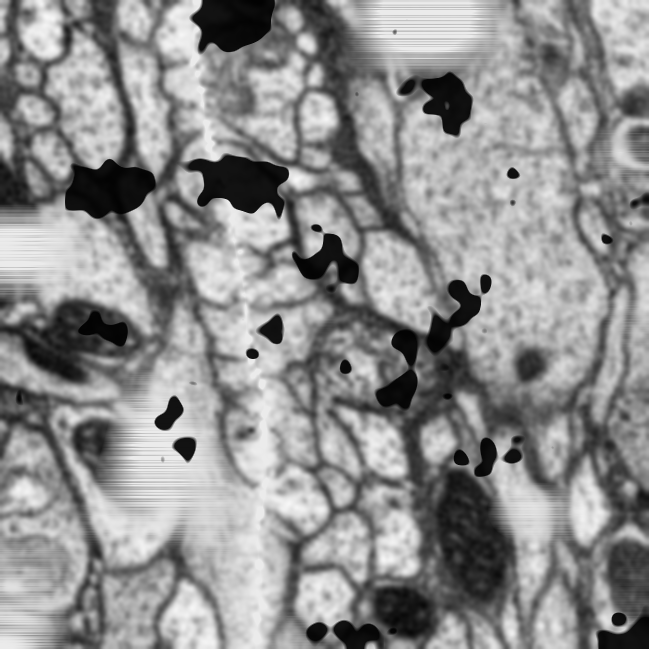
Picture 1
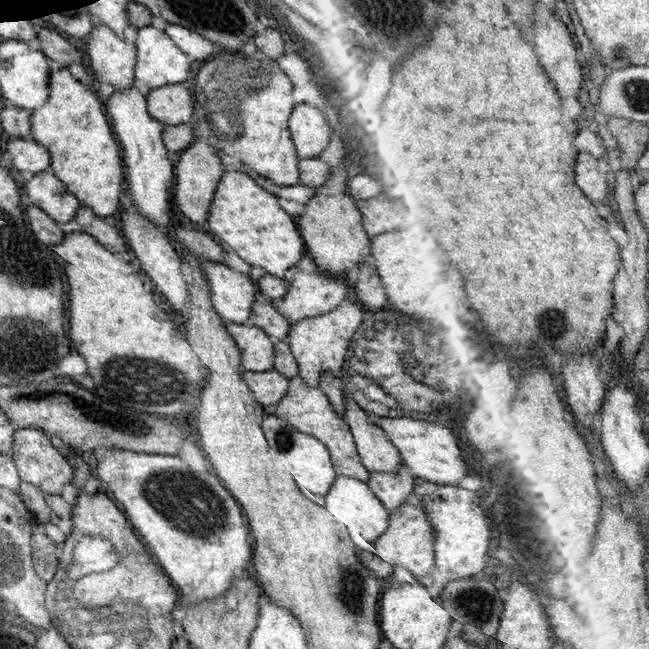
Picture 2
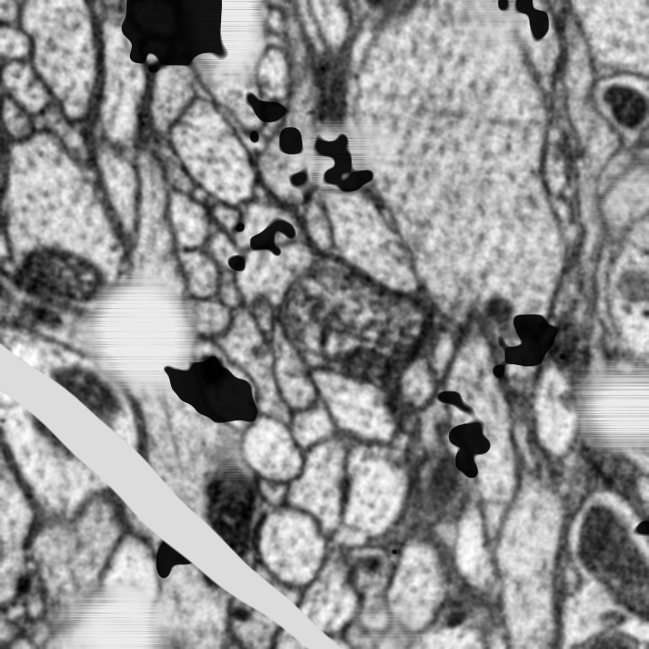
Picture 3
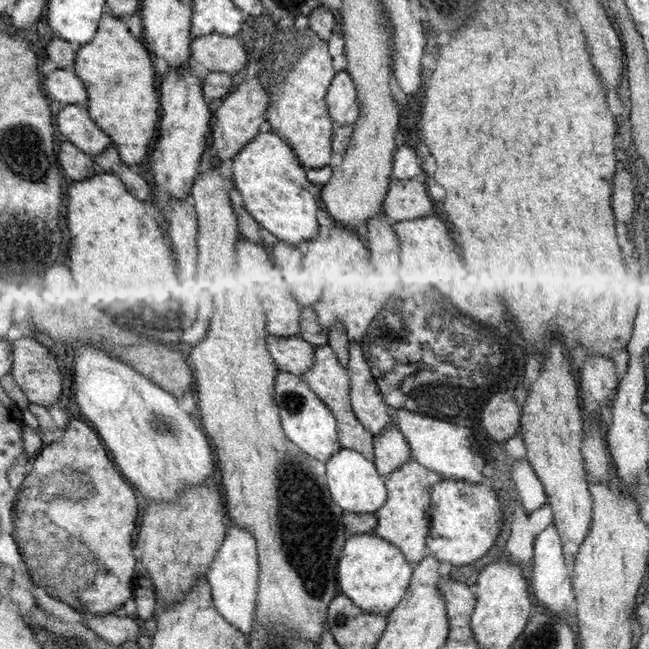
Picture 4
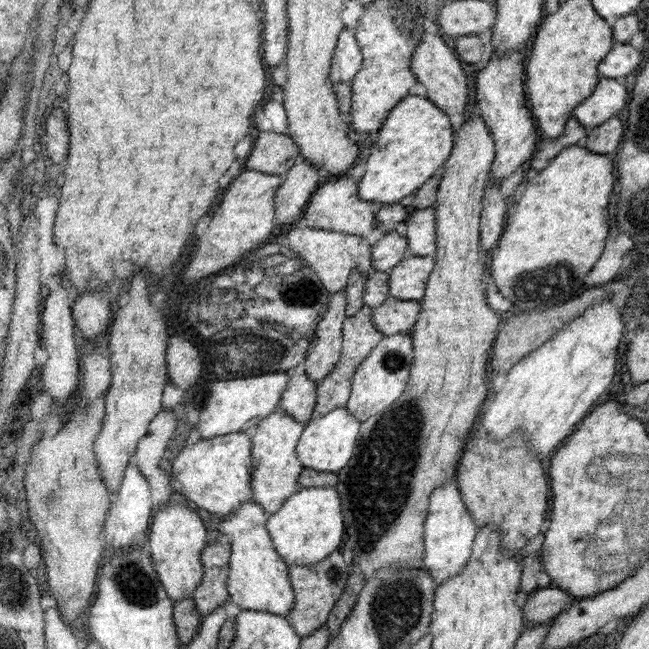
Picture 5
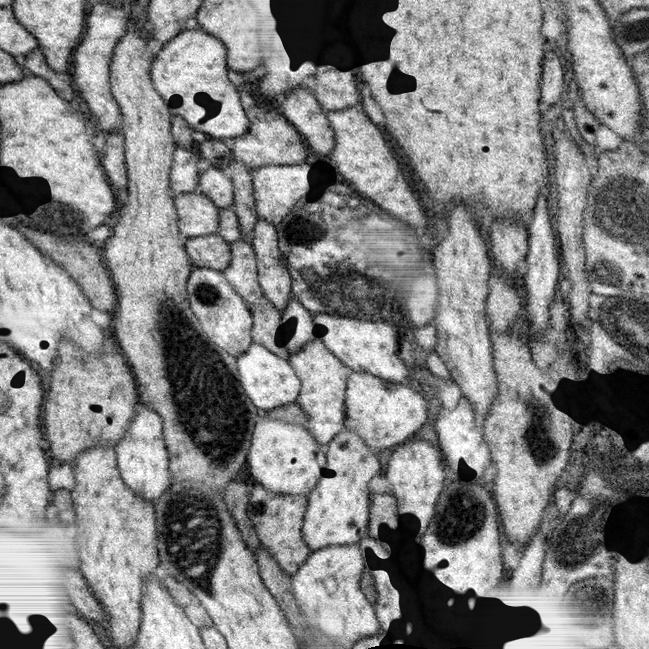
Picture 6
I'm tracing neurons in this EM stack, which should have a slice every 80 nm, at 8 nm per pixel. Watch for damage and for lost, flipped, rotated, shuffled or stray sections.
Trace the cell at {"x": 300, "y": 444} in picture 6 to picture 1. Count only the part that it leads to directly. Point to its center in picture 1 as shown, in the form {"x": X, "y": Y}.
{"x": 323, "y": 600}

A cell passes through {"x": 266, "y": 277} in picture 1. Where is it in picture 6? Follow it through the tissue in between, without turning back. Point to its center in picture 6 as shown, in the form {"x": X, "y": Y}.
{"x": 272, "y": 140}

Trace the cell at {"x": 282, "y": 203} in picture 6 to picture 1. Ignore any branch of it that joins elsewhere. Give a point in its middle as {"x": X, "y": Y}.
{"x": 288, "y": 334}

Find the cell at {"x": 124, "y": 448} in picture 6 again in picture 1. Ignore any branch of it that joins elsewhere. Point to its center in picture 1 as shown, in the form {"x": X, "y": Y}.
{"x": 188, "y": 625}

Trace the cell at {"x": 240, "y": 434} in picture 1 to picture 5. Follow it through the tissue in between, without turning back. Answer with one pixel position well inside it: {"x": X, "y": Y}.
{"x": 381, "y": 377}

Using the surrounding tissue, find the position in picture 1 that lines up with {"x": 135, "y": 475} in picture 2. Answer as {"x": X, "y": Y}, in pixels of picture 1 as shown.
{"x": 75, "y": 424}

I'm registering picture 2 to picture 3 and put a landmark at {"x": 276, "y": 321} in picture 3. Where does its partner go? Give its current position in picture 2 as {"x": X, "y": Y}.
{"x": 342, "y": 382}

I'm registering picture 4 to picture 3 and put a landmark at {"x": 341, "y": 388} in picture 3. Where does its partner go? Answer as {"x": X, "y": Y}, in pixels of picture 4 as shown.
{"x": 419, "y": 424}

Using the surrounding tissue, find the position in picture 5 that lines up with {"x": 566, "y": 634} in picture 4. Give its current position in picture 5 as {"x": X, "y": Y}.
{"x": 112, "y": 582}

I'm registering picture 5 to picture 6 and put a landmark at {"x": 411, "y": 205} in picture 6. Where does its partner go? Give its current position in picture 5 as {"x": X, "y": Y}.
{"x": 190, "y": 263}

